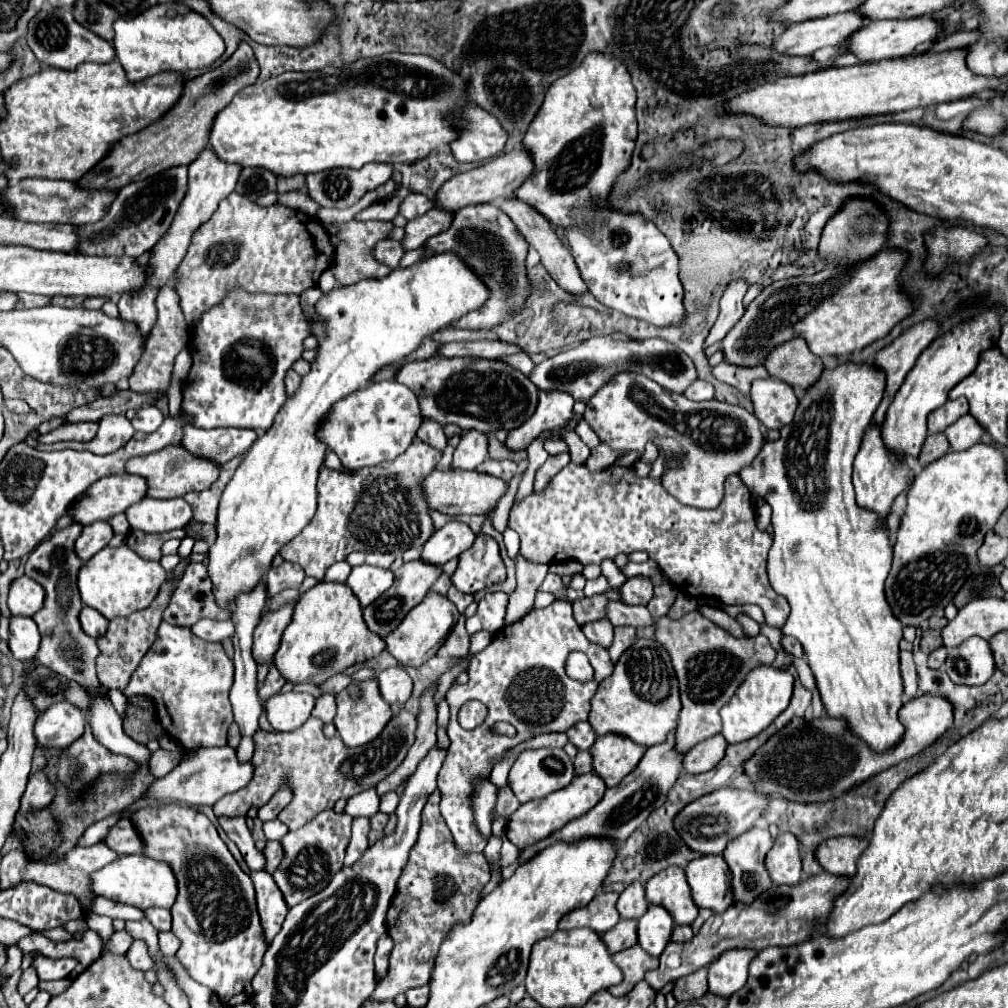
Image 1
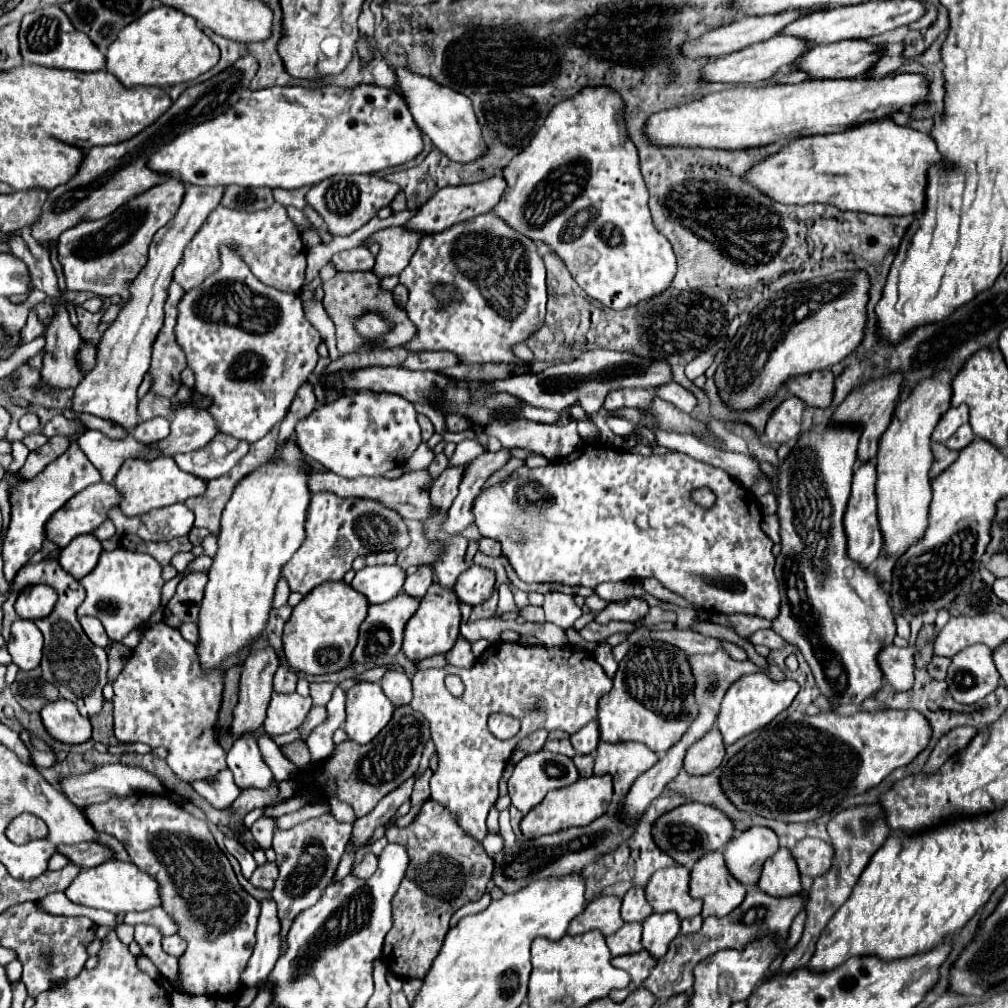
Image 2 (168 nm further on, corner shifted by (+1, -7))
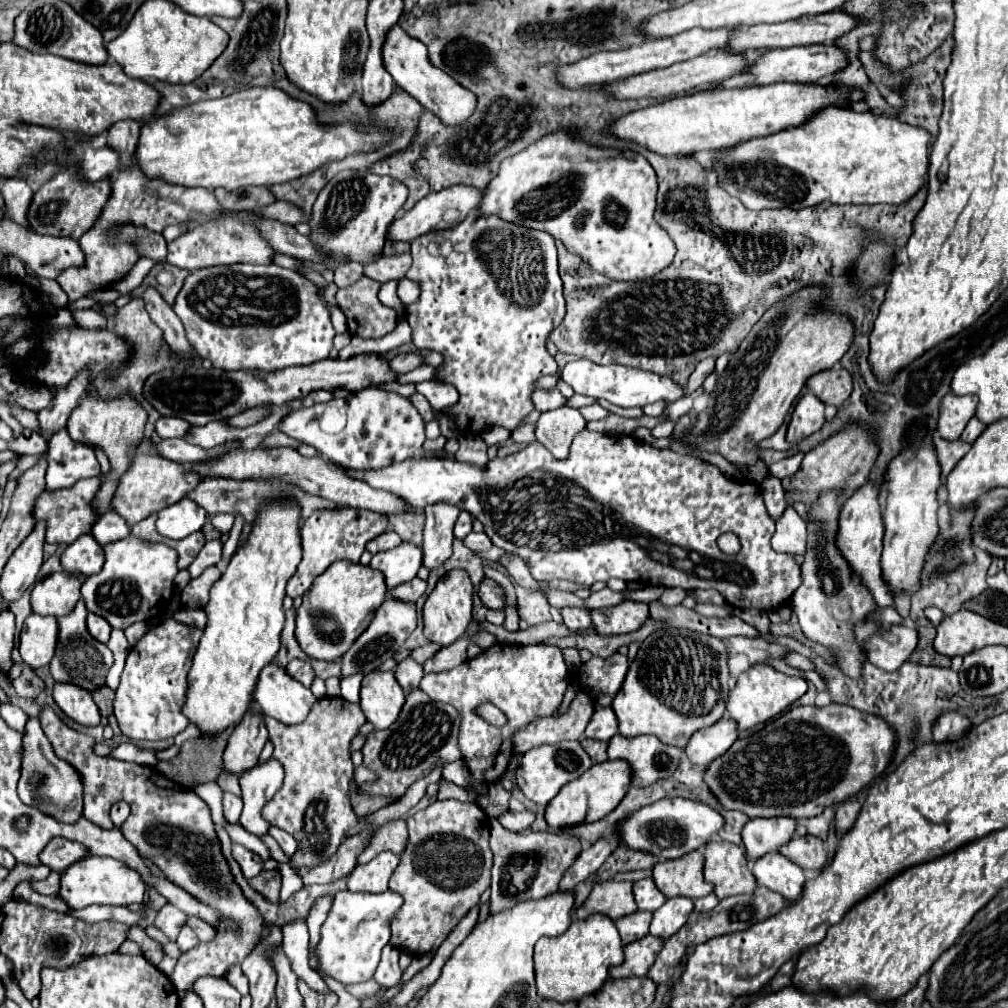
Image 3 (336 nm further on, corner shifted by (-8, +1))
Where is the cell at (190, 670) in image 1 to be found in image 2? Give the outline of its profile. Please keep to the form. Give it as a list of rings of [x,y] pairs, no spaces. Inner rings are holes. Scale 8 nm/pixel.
[[[158,622],[154,624],[152,628],[148,628],[140,640],[140,644],[134,648],[134,654],[132,658],[128,660],[128,664],[124,666],[124,670],[120,672],[118,680],[114,682],[114,734],[118,740],[122,742],[142,742],[142,744],[148,744],[150,748],[156,748],[156,746],[164,746],[168,750],[168,756],[166,756],[166,762],[168,766],[174,770],[174,774],[184,780],[184,782],[192,782],[192,780],[208,780],[208,778],[214,778],[218,770],[226,768],[226,754],[222,750],[222,746],[216,742],[216,736],[214,736],[214,726],[218,722],[218,710],[220,710],[220,704],[222,704],[222,690],[224,690],[224,676],[226,676],[226,670],[232,666],[232,662],[228,662],[228,666],[224,666],[224,674],[200,674],[200,660],[196,658],[196,646],[190,644],[188,640],[182,638],[180,630],[176,628],[170,628],[166,626],[164,622]]]

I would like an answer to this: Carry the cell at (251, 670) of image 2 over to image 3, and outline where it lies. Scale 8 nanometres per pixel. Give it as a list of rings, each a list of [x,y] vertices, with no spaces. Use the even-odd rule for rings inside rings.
[[[249,708],[243,722],[229,736],[229,744],[223,754],[223,770],[225,774],[245,774],[243,770],[251,770],[259,754],[267,742],[267,728],[257,708]]]

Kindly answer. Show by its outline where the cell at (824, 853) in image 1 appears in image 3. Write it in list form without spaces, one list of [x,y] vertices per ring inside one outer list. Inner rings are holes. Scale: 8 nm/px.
[[[809,834],[801,838],[791,838],[785,846],[779,846],[779,852],[785,854],[785,858],[789,858],[791,862],[797,862],[797,866],[803,868],[807,880],[817,876],[827,864],[823,840]]]

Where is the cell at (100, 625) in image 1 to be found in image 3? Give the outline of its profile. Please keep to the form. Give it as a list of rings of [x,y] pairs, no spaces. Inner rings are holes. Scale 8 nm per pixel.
[[[89,612],[89,614],[87,614],[87,630],[89,630],[89,634],[91,634],[95,640],[107,644],[109,634],[111,634],[111,626],[109,626],[109,622],[107,622],[105,618]]]

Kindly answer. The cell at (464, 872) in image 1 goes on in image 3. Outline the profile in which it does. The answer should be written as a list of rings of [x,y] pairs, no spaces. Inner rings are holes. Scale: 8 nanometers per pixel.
[[[439,800],[415,816],[407,818],[409,844],[401,854],[401,864],[389,878],[389,890],[403,896],[403,906],[393,916],[391,944],[411,956],[433,952],[459,924],[459,920],[479,904],[479,896],[491,884],[493,852],[489,850],[489,816],[477,806],[459,800]]]

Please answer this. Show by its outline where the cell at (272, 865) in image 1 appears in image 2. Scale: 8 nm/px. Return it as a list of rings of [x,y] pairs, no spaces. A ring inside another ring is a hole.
[[[266,862],[262,866],[258,866],[258,870],[252,874],[250,882],[262,890],[272,890],[274,882],[278,878],[278,866],[276,862]]]

